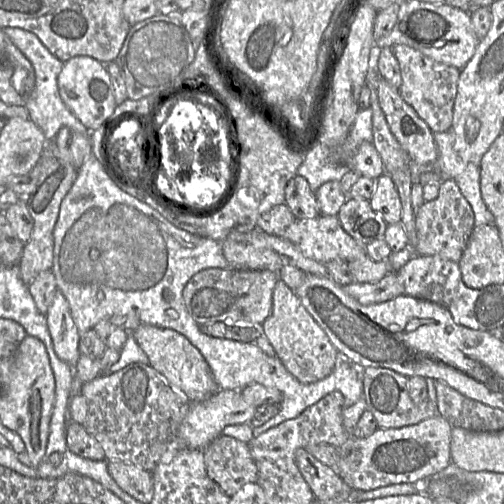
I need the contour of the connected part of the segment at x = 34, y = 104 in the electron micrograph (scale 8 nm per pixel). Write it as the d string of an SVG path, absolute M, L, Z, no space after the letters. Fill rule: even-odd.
M5 27L2 30L33 66L35 87L24 107L29 113L29 119L43 132L46 144L54 142L62 127L68 127L78 133L89 134L87 127L78 120L60 97L57 79L63 68L63 62L56 58L34 33L16 27Z

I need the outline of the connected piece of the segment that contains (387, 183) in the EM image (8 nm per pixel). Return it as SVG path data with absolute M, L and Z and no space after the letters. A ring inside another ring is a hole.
M384 172L375 180L375 191L369 202L372 209L379 213L388 225L401 222L402 204L389 174Z

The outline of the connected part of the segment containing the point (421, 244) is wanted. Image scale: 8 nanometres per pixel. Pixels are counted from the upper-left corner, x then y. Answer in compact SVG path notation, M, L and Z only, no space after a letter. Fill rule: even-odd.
M444 180L439 186L438 197L425 202L415 215L416 243L410 245L414 255L439 256L458 263L474 226L474 212L454 180Z

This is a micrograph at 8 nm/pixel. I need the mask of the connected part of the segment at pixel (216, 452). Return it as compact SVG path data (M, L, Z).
M221 434L204 448L203 453L208 477L229 497L246 484L257 481L257 466L248 444Z

